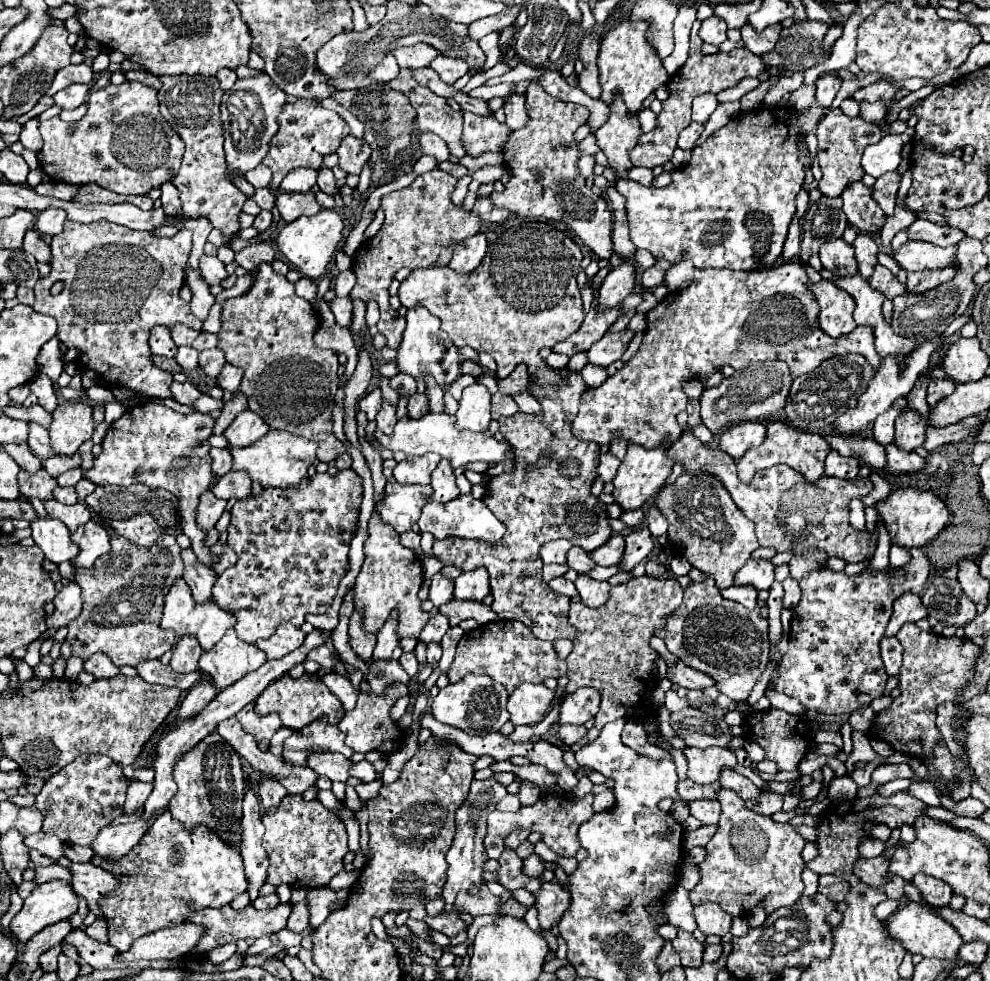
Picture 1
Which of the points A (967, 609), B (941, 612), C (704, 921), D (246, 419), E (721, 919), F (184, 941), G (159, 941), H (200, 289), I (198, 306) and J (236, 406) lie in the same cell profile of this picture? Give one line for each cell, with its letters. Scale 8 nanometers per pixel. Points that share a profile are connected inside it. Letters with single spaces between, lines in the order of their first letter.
A B
C E
D
F G
H I
J

